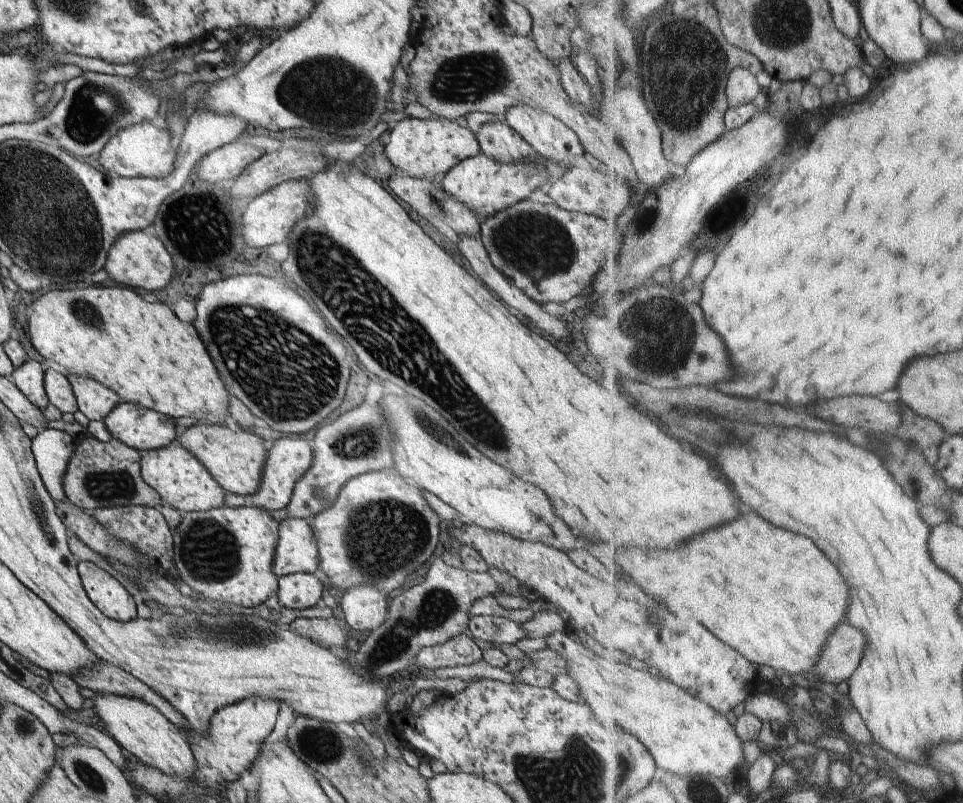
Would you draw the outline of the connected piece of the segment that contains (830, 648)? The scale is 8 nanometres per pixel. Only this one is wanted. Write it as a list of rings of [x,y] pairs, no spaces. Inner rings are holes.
[[[848,622],[839,626],[835,633],[831,634],[831,640],[823,650],[819,665],[815,666],[814,673],[818,674],[819,683],[838,685],[850,682],[866,657],[868,643],[867,633],[858,630],[856,626]]]

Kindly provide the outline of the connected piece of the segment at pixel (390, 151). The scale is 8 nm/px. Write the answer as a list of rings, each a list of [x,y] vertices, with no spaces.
[[[409,117],[390,125],[390,140],[384,145],[384,154],[388,160],[403,174],[417,179],[433,181],[438,175],[445,175],[460,161],[475,157],[481,153],[479,142],[469,128],[458,126],[455,121],[439,117],[438,120],[417,119]]]

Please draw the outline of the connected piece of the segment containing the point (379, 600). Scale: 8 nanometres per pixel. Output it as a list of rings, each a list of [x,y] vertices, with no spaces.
[[[373,584],[352,587],[338,604],[354,631],[370,632],[386,622],[390,598]]]

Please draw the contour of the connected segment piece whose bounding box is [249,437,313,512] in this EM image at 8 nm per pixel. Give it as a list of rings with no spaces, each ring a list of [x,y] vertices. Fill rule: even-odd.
[[[281,438],[274,443],[263,466],[263,473],[259,487],[250,494],[250,500],[254,507],[269,512],[282,510],[290,502],[296,481],[311,467],[313,450],[304,438]]]

